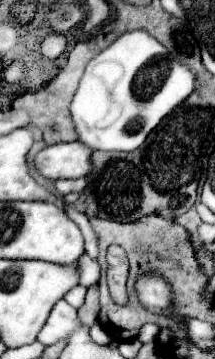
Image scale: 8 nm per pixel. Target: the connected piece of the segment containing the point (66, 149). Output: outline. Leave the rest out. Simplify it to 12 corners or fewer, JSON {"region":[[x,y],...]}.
{"region":[[53,144],[35,156],[43,178],[83,178],[91,150]]}

